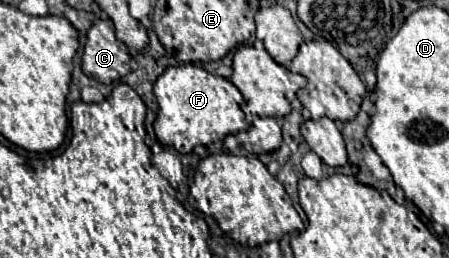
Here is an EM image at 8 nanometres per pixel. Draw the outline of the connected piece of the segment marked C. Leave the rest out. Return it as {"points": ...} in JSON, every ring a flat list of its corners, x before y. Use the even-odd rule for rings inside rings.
{"points":[[94,21,88,31,88,43,82,55,82,71,104,85,110,85,132,71,130,61,132,57,128,47,116,39,112,21]]}

